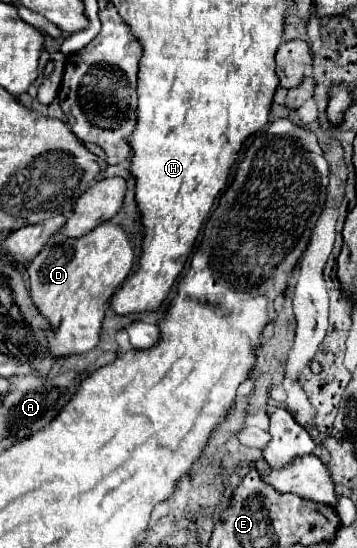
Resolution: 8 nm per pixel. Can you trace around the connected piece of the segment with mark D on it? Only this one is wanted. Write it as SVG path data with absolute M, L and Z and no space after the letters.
M103 222L91 232L87 232L81 238L67 238L63 244L49 242L29 264L29 290L31 290L31 300L33 304L43 312L43 316L49 320L53 328L53 356L71 356L71 354L81 354L91 350L99 342L99 330L101 322L109 304L109 296L125 282L133 268L135 252L131 246L131 236L127 230L123 230L115 222Z

